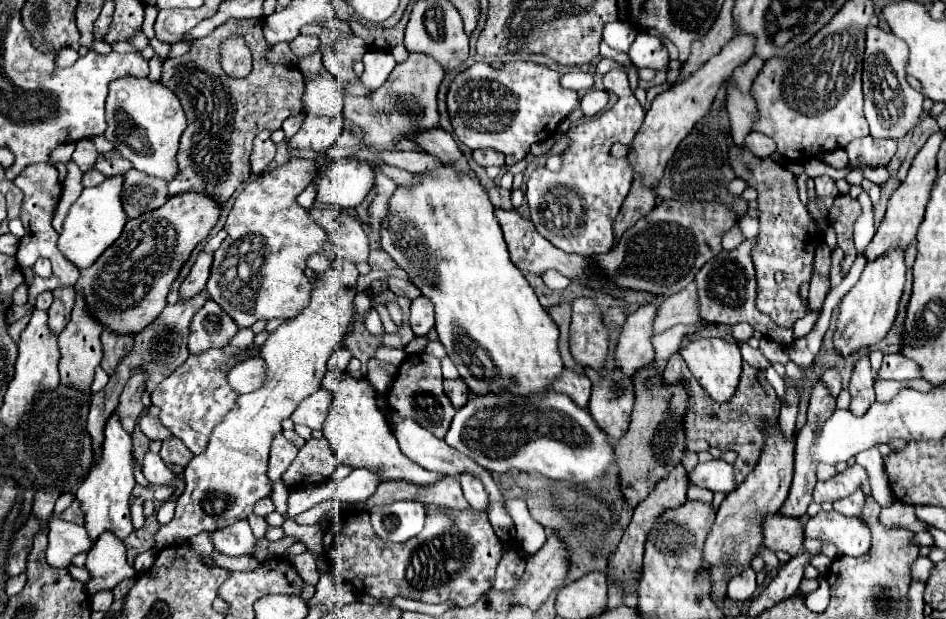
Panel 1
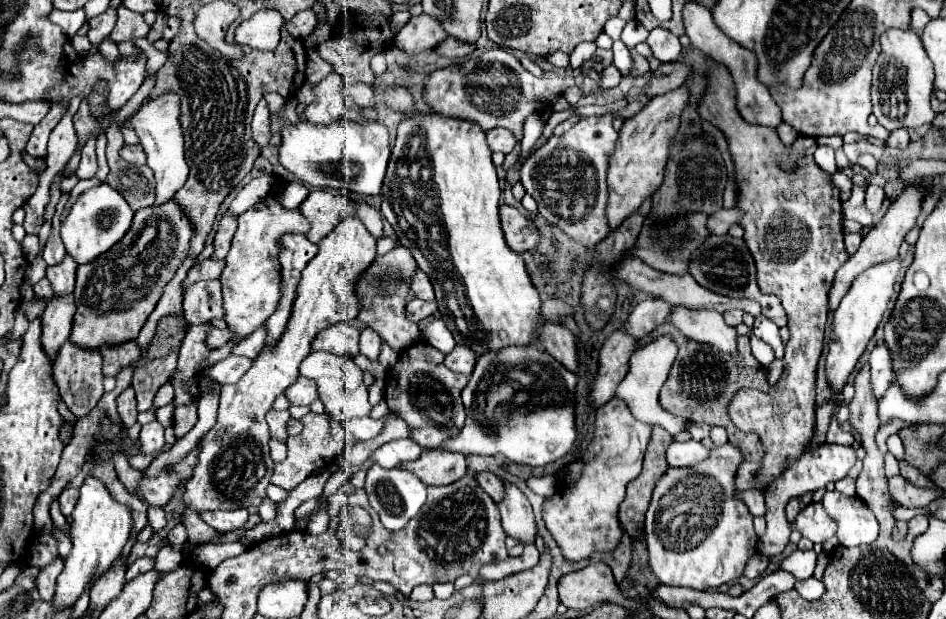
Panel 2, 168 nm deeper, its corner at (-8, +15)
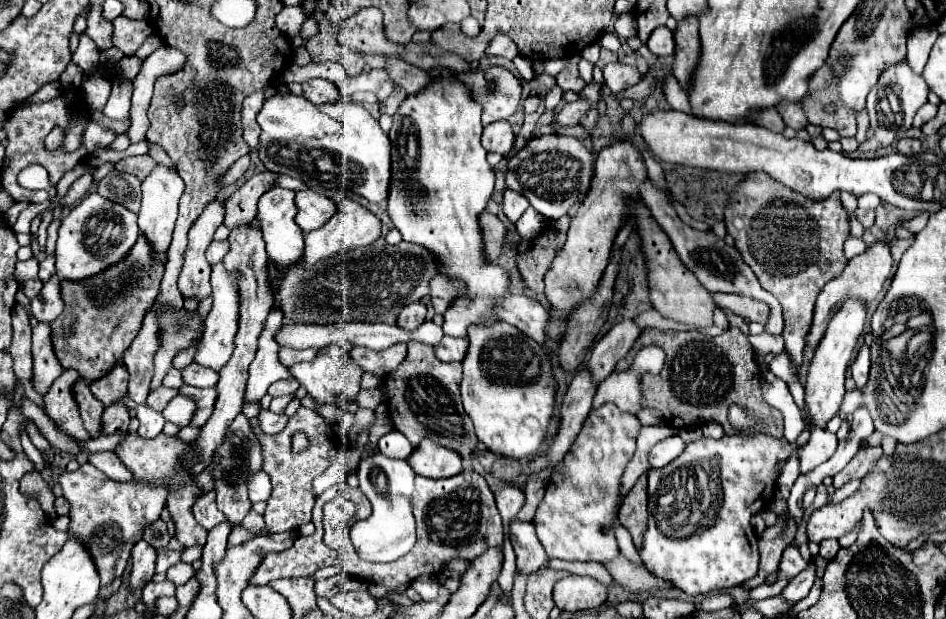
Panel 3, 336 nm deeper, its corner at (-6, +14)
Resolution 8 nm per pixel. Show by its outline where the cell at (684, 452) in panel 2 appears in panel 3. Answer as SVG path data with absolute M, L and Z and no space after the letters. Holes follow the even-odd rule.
M670 436L670 438L658 442L648 452L648 462L652 468L662 468L668 462L672 462L674 458L678 458L678 454L682 454L684 448L686 448L686 442L680 436Z

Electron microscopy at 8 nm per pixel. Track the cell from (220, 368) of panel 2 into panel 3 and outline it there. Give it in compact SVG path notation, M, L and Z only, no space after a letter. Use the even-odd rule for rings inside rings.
M188 364L180 372L182 372L182 382L190 384L190 386L208 388L208 386L218 384L218 372L214 372L210 368L204 368L204 366L198 366L198 364Z

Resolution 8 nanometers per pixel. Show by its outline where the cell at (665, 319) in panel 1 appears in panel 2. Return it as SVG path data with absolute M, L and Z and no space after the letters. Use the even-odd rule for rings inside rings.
M656 297L644 299L634 307L634 311L626 319L624 327L634 337L644 337L644 335L652 333L658 325L668 321L668 313L672 313L672 309L674 309L674 305L666 303L664 299L656 299Z

